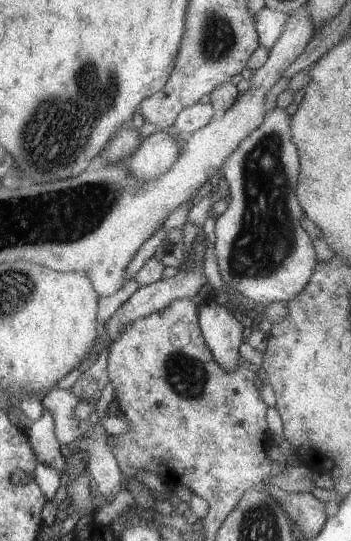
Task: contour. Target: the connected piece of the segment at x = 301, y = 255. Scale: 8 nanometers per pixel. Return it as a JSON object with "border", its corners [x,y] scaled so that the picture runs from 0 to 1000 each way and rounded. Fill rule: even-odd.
{"border":[[[781,196],[687,264],[638,294],[630,316],[650,346],[652,379],[610,409],[610,473],[627,514],[661,538],[735,562],[821,558],[855,542],[897,494],[889,442],[858,420],[866,394],[843,366],[852,323],[846,274],[829,261],[826,213]]]}

